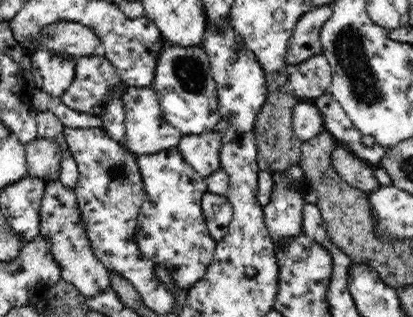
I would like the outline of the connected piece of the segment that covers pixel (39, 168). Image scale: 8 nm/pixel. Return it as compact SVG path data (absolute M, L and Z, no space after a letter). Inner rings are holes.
M37 136L25 144L28 175L42 179L48 184L60 180L60 150L52 140Z

